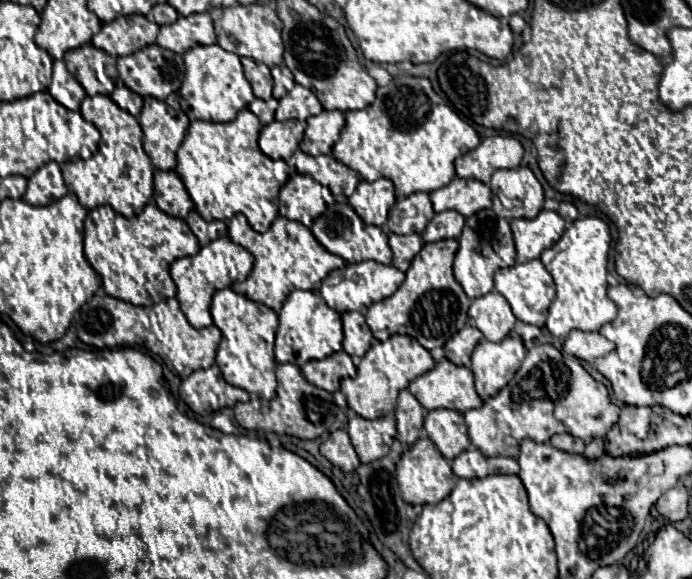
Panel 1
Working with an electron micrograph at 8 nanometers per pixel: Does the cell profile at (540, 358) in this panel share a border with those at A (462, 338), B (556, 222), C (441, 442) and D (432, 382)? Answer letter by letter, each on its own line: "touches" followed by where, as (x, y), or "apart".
A: apart
B: apart
C: touches (466, 429)
D: touches (474, 408)

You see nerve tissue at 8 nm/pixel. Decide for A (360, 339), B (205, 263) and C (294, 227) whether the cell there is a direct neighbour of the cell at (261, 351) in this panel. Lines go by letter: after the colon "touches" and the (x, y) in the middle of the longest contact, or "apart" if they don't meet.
A: apart
B: touches (211, 301)
C: touches (254, 300)

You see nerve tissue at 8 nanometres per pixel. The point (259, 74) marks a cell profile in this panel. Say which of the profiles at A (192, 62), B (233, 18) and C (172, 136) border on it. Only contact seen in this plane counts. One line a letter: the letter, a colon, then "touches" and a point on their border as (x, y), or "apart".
A: touches (247, 78)
B: touches (256, 60)
C: apart

